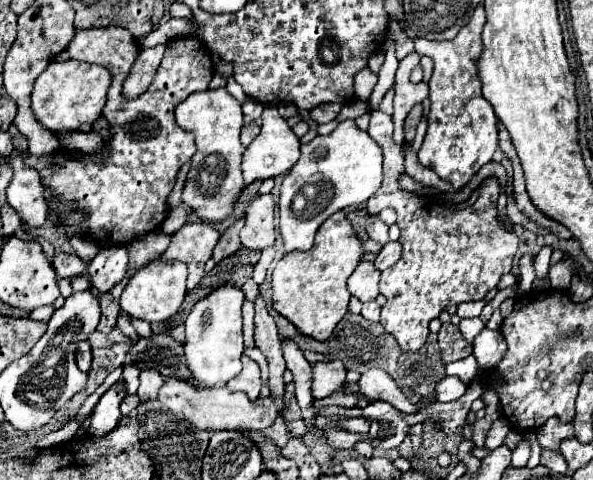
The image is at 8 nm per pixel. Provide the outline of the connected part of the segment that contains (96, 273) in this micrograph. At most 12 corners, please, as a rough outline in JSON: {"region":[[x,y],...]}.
{"region":[[125,247],[101,249],[87,267],[97,293],[127,275]]}

